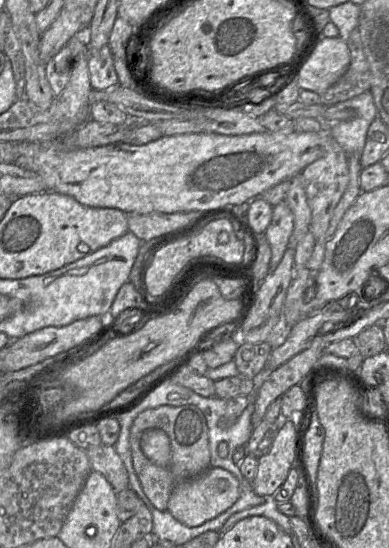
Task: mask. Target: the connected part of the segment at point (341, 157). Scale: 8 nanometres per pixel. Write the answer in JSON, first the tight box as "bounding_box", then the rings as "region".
{"bounding_box":[302,139,349,239],"region":[[[333,139],[329,140],[329,151],[320,159],[306,166],[302,175],[304,187],[311,208],[310,231],[315,239],[329,239],[328,228],[334,209],[342,198],[349,183],[348,155]]]}

